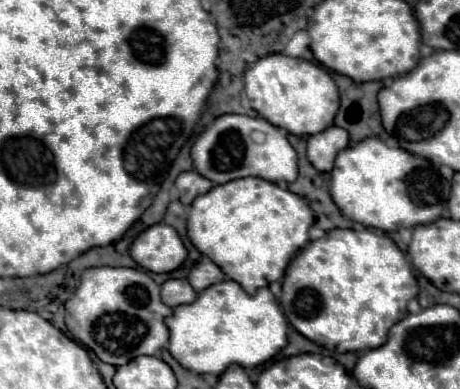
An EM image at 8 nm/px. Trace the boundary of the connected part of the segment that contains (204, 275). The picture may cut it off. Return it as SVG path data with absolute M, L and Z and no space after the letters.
M199 262L189 272L189 284L191 284L191 288L195 288L195 292L203 292L211 284L219 284L223 280L225 280L225 276L223 276L221 268L215 266L213 262Z

